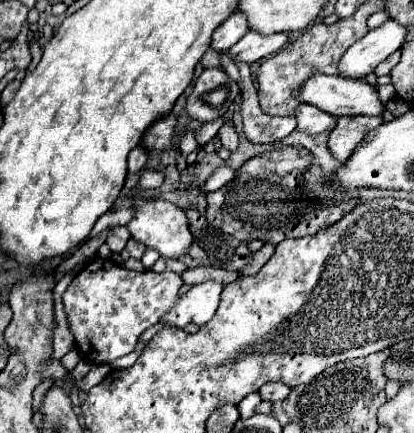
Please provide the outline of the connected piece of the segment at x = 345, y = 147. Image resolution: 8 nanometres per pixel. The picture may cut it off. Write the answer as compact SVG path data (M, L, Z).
M342 117L342 119L338 119L338 125L330 131L330 139L328 139L330 153L336 159L346 161L354 153L356 145L378 125L380 125L378 117Z

